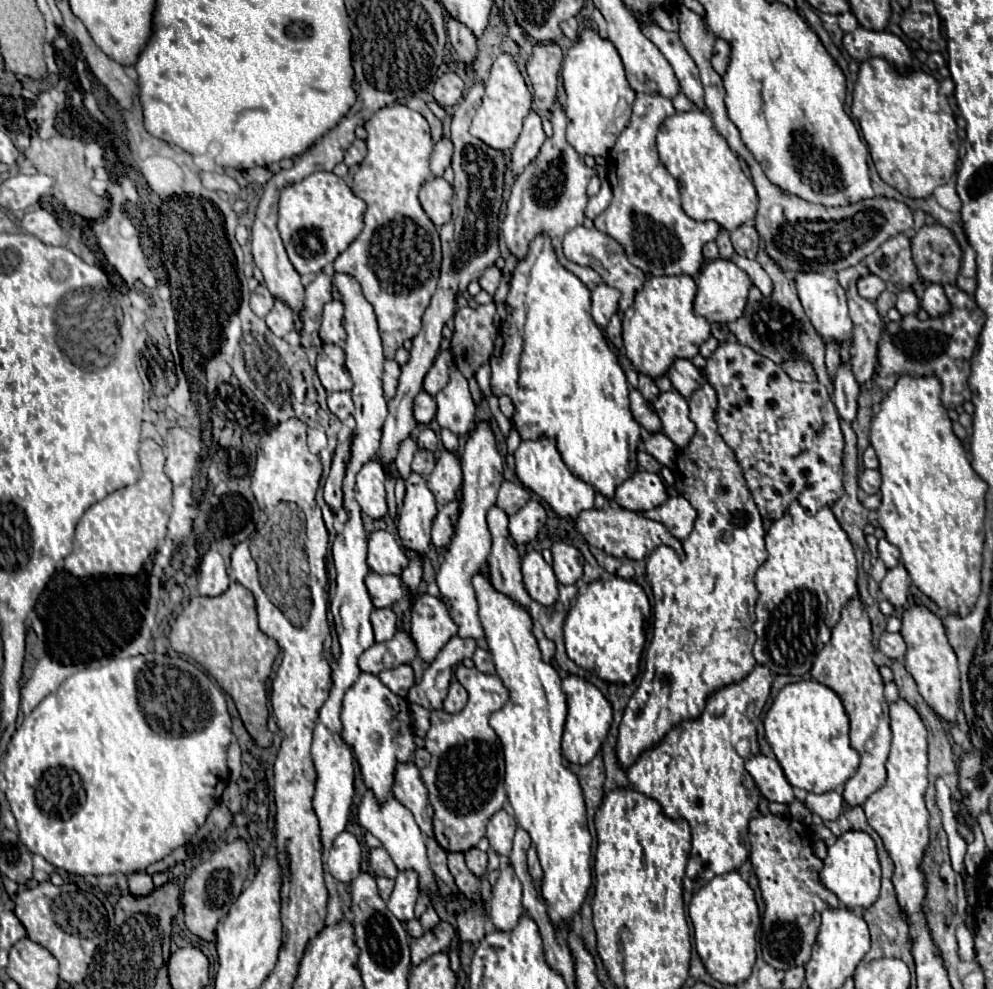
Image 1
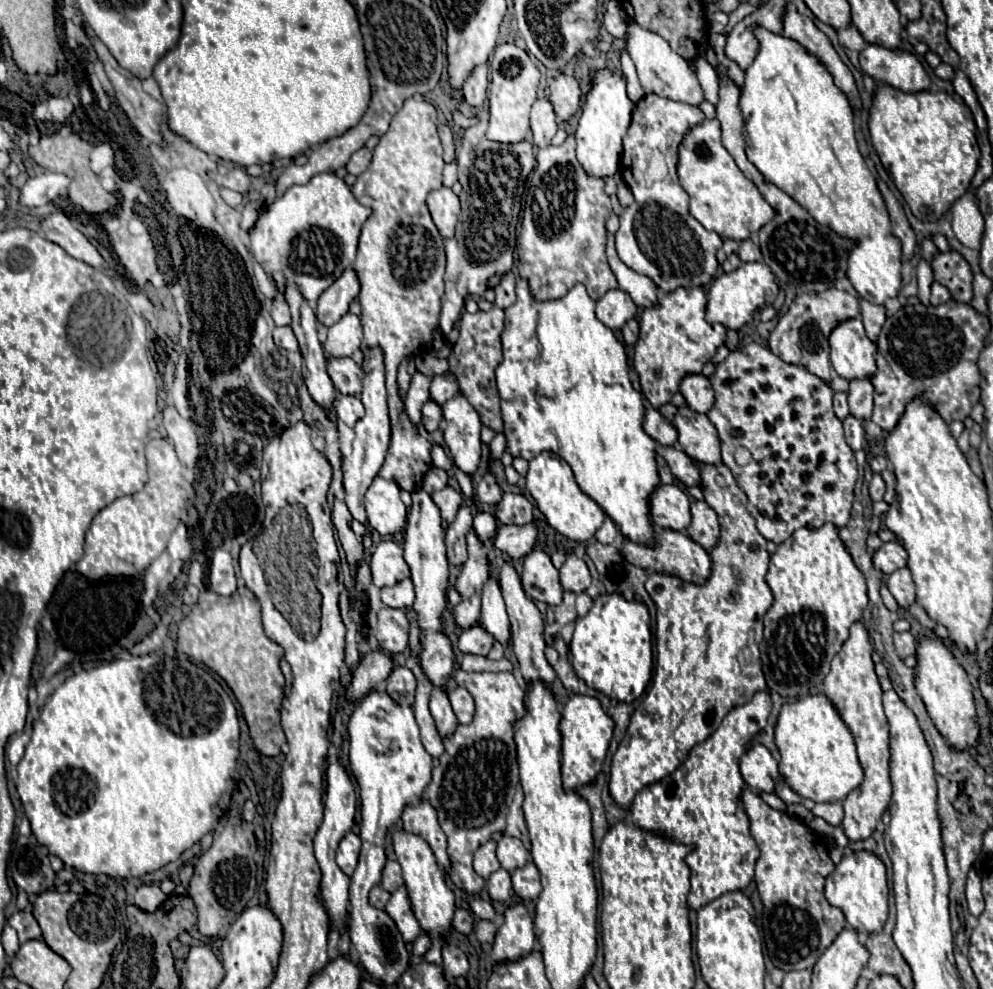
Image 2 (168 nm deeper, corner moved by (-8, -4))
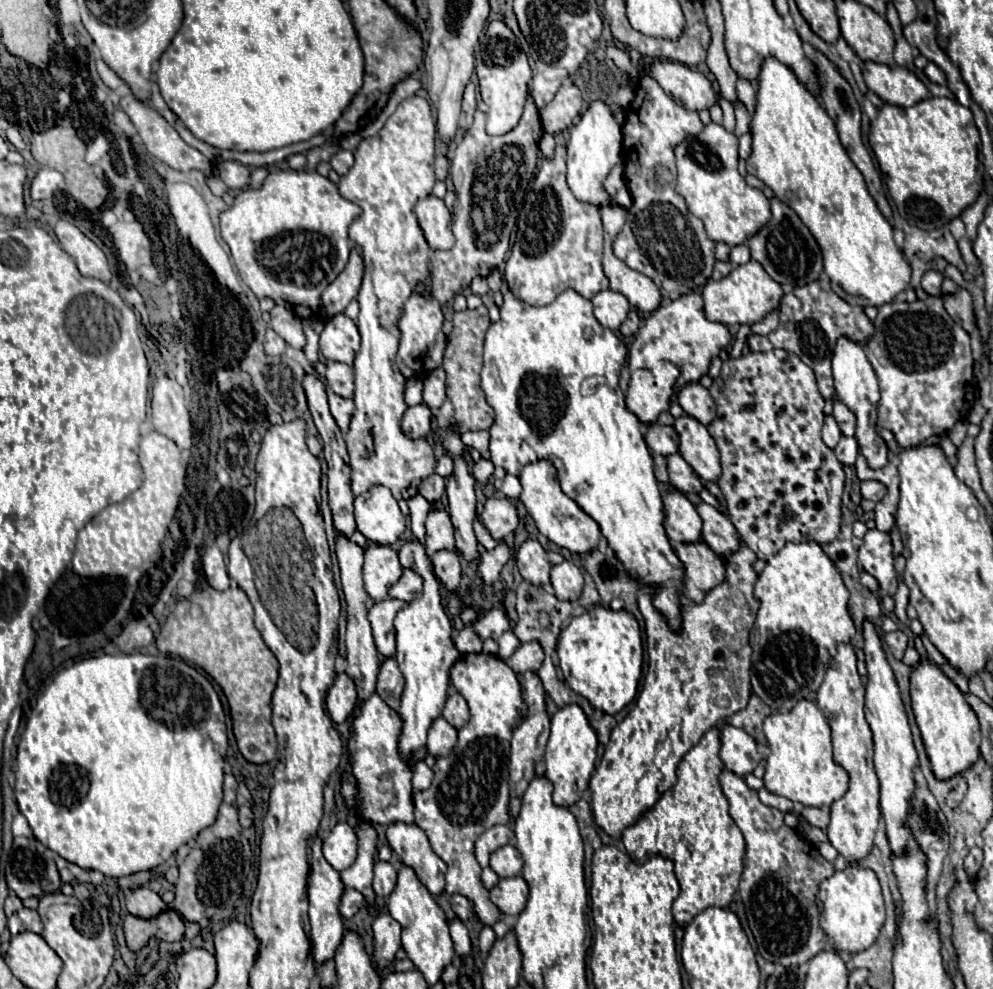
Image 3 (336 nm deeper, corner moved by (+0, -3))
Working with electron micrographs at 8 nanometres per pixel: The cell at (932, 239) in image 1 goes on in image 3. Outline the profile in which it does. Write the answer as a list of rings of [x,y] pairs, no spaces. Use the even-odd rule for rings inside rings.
[[[944,278],[942,282],[942,300],[946,312],[960,324],[968,334],[974,332],[974,310],[972,310],[972,296],[968,290],[960,288],[950,278]]]

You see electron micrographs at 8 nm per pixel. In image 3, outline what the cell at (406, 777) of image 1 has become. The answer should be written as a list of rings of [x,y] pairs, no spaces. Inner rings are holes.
[[[396,822],[388,826],[386,838],[392,850],[398,854],[400,862],[414,870],[418,880],[428,888],[432,896],[440,896],[444,892],[446,864],[432,850],[426,832],[416,824]]]

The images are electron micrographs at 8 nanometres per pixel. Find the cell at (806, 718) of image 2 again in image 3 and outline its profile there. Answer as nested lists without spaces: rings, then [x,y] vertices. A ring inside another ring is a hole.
[[[800,700],[790,712],[776,712],[764,720],[764,736],[770,756],[766,758],[764,788],[800,806],[830,806],[848,790],[848,774],[832,760],[830,726],[820,708],[810,700]]]

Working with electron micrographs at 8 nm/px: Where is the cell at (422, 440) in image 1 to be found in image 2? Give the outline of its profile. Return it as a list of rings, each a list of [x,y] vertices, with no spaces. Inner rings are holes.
[[[432,445],[432,463],[440,469],[450,469],[452,467],[452,461],[446,457],[444,447],[440,447],[440,445]]]

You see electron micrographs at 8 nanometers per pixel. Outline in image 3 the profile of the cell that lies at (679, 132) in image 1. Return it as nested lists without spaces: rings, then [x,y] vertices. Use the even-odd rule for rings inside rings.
[[[708,124],[698,136],[686,138],[676,146],[676,166],[678,166],[678,184],[676,192],[686,200],[690,214],[700,218],[706,226],[708,236],[714,242],[726,242],[728,246],[738,246],[746,238],[752,238],[770,218],[770,200],[758,188],[750,188],[738,172],[738,138],[732,132],[726,132],[720,124]]]

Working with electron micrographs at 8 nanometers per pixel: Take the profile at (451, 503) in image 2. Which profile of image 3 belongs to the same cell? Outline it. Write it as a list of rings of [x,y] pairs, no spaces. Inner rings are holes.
[[[434,502],[434,510],[430,510],[426,520],[426,552],[432,558],[438,550],[456,552],[454,542],[454,528],[450,522],[448,512],[444,510],[442,502]]]

